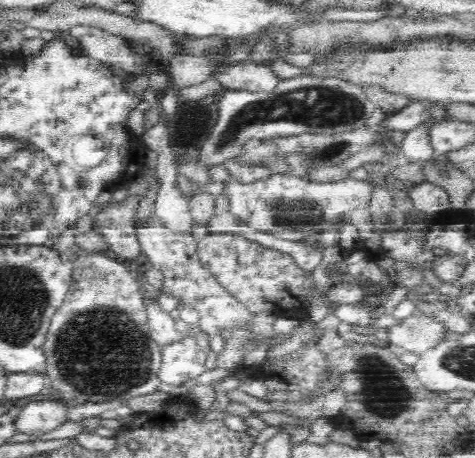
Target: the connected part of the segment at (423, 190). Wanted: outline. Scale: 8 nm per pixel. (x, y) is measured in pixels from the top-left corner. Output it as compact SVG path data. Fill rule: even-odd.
M416 184L408 192L414 207L426 213L428 217L445 212L454 206L448 193L435 184Z

